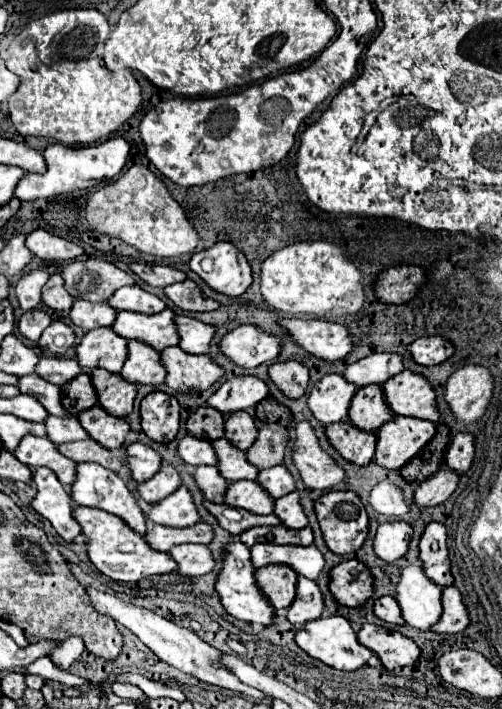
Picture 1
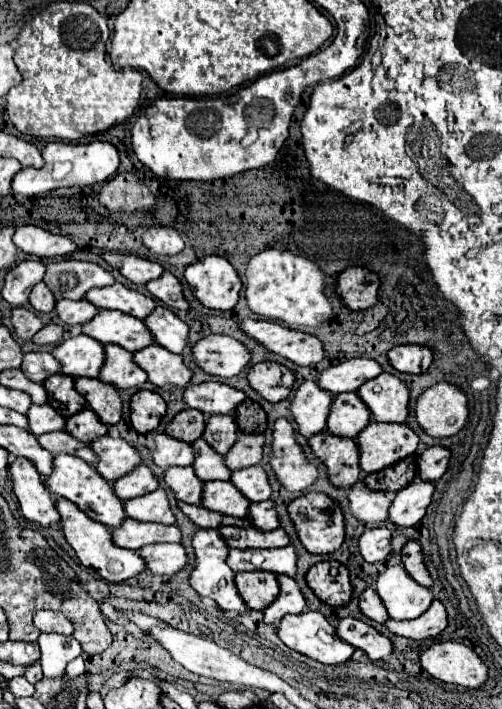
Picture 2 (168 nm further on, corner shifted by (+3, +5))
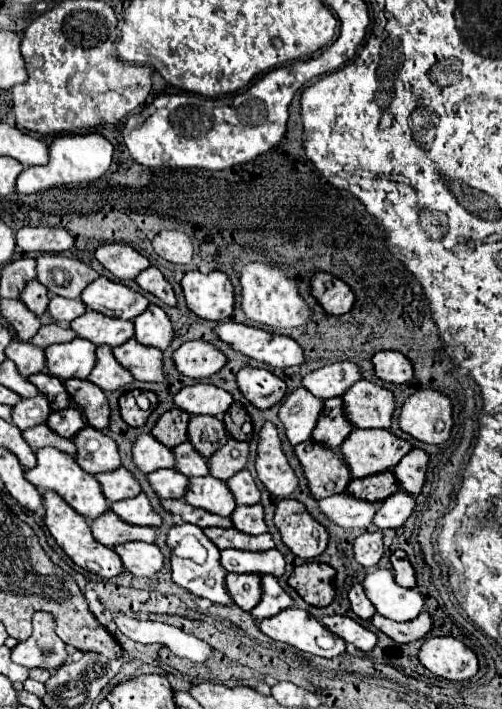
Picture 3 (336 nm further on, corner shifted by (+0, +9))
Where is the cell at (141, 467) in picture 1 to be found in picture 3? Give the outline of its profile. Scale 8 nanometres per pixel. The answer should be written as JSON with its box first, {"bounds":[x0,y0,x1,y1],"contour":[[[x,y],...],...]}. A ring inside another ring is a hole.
{"bounds":[74,425,122,475],"contour":[[[90,425],[74,437],[74,443],[78,445],[76,461],[90,475],[108,473],[122,465],[116,441]]]}

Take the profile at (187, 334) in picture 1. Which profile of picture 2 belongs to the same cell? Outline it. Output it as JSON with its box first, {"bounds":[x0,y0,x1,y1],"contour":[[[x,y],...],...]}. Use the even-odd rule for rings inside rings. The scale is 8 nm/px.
{"bounds":[143,307,189,353],"contour":[[[155,307],[149,317],[143,319],[147,325],[147,331],[155,337],[155,343],[165,347],[171,353],[181,353],[187,337],[189,337],[189,327],[167,307]]]}

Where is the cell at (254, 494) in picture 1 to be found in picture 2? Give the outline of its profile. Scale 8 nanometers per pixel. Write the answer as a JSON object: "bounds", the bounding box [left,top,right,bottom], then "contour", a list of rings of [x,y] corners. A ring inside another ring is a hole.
{"bounds":[201,481,249,517],"contour":[[[207,481],[203,485],[201,505],[209,511],[217,511],[231,517],[245,517],[249,501],[237,491],[231,481]]]}

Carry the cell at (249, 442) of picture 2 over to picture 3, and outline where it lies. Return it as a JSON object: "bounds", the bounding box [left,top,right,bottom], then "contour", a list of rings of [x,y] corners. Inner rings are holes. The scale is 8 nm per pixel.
{"bounds":[208,437,250,481],"contour":[[[230,437],[230,441],[208,459],[210,475],[228,481],[234,473],[238,473],[246,467],[248,453],[250,453],[250,447],[246,441],[238,441],[238,439]]]}

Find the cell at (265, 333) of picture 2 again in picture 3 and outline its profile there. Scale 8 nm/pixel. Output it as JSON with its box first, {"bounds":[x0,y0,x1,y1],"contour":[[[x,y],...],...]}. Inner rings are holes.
{"bounds":[216,319,306,369],"contour":[[[232,319],[216,325],[216,333],[240,353],[278,369],[302,365],[306,361],[304,349],[288,335],[276,335],[260,327],[236,323]]]}

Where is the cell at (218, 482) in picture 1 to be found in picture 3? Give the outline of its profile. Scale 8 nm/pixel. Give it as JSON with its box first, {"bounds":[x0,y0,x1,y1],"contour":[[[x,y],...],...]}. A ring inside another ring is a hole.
{"bounds":[148,469,188,499],"contour":[[[158,469],[148,475],[148,481],[162,499],[184,499],[188,491],[188,479],[178,469]]]}

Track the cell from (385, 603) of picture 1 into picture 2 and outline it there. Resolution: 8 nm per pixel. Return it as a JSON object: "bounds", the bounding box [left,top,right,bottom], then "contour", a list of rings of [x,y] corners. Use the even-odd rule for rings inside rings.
{"bounds":[359,587,389,623],"contour":[[[367,587],[359,595],[359,609],[365,617],[369,617],[371,621],[377,621],[377,623],[385,623],[389,619],[387,611],[383,609],[383,603],[379,601],[379,595],[375,595],[375,591],[371,587]]]}

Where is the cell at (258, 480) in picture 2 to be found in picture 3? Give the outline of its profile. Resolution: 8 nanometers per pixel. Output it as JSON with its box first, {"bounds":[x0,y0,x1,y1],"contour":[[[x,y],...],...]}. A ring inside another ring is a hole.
{"bounds":[226,469,260,505],"contour":[[[242,469],[240,473],[232,475],[226,483],[232,489],[232,495],[238,505],[254,505],[260,501],[260,489],[248,469]]]}

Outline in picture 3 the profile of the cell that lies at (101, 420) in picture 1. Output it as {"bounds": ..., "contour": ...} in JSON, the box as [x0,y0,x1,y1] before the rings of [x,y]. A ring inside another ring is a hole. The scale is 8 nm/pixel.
{"bounds":[48,409,86,439],"contour":[[[66,409],[66,411],[54,411],[54,413],[50,415],[48,427],[50,427],[52,431],[60,433],[62,437],[72,439],[72,437],[76,437],[76,433],[78,433],[80,429],[86,427],[86,421],[84,421],[82,411],[78,411],[78,409]]]}

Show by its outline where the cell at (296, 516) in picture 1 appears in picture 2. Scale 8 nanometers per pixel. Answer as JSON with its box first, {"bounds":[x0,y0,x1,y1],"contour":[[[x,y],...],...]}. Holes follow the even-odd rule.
{"bounds":[247,499,279,531],"contour":[[[271,499],[261,501],[261,503],[251,503],[249,505],[249,513],[247,517],[251,517],[251,525],[263,531],[273,531],[279,527],[279,519],[275,513],[275,503]]]}

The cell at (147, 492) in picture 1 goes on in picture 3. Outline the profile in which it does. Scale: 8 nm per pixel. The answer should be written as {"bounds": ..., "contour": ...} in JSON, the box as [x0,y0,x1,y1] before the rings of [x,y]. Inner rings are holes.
{"bounds":[96,467,142,503],"contour":[[[120,467],[120,469],[110,471],[110,473],[102,473],[102,475],[98,473],[96,479],[100,481],[102,491],[110,503],[130,499],[130,497],[142,493],[138,479],[126,467]]]}

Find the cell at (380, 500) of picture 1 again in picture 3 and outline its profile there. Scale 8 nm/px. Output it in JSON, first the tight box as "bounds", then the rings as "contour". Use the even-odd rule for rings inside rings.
{"bounds":[318,491,378,529],"contour":[[[344,491],[322,499],[318,505],[320,505],[320,511],[326,513],[326,517],[330,517],[340,527],[364,529],[372,523],[378,503],[356,499],[352,493]]]}

